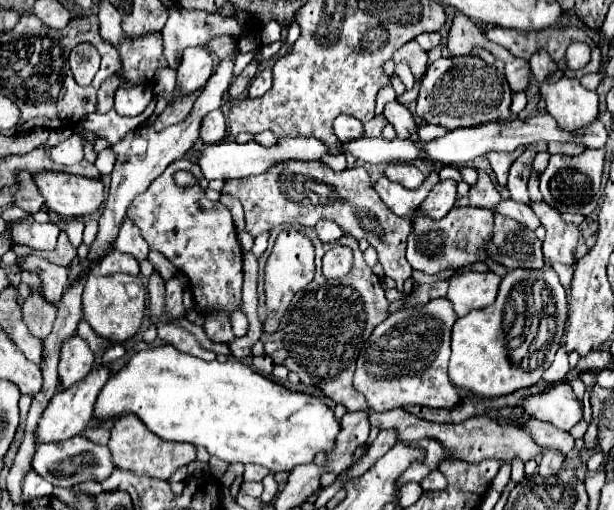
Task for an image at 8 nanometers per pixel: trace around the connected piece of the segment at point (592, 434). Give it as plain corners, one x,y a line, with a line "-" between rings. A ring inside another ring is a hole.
591,422
585,436
583,436
583,442
585,442
585,450
593,452
597,448
597,426

